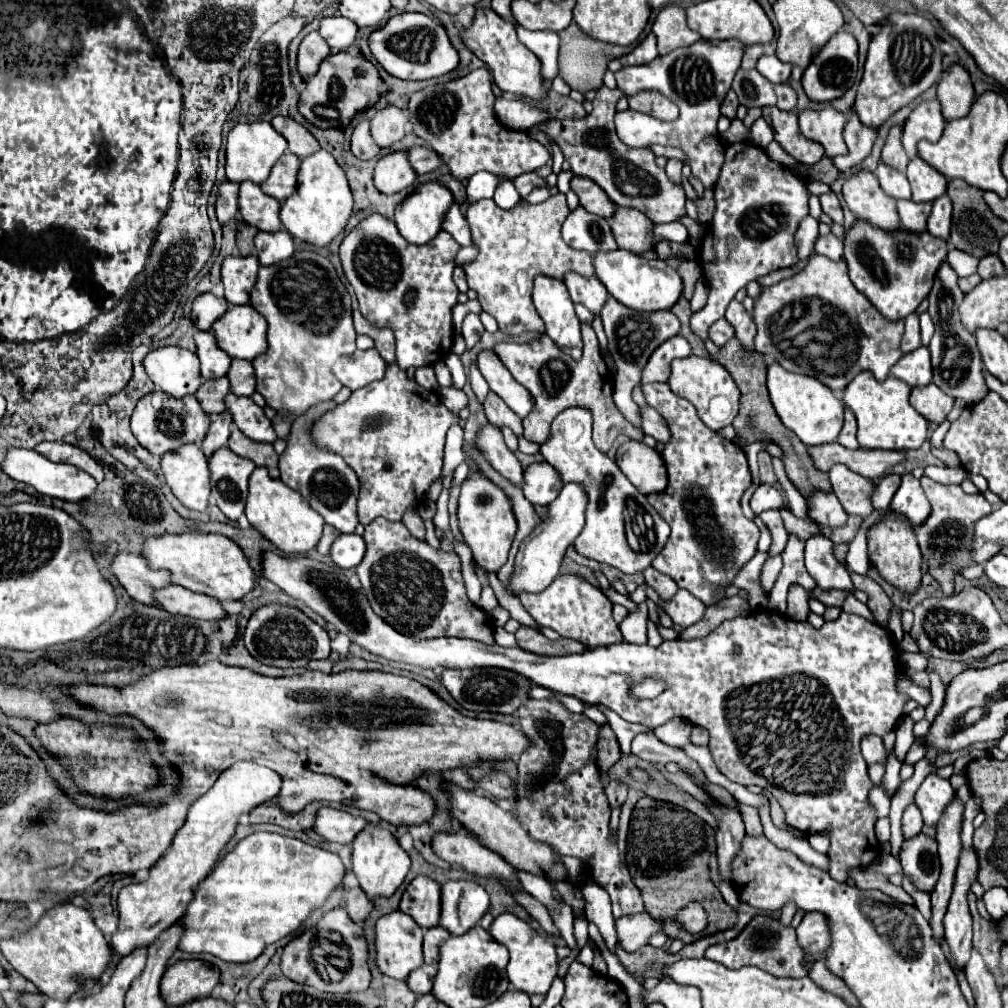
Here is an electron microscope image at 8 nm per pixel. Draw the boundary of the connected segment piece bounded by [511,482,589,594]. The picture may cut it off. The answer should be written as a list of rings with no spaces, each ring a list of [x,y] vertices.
[[[569,482],[563,486],[559,496],[549,504],[547,518],[519,546],[519,552],[515,556],[515,574],[511,578],[511,592],[513,594],[541,592],[553,582],[553,578],[559,574],[559,566],[565,556],[565,550],[581,534],[581,528],[585,524],[587,504],[589,504],[589,498],[585,496],[585,490],[577,482]]]

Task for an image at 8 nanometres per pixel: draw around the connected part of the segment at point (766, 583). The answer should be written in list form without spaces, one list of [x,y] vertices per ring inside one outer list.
[[[771,556],[765,560],[763,568],[761,568],[761,588],[765,588],[765,592],[769,594],[779,572],[781,572],[781,556]]]

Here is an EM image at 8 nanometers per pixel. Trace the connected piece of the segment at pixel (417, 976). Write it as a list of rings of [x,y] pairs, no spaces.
[[[423,964],[421,968],[413,970],[407,978],[407,984],[409,988],[415,992],[415,994],[427,994],[431,992],[431,986],[433,986],[433,976],[437,974],[437,968],[435,966],[427,966]]]

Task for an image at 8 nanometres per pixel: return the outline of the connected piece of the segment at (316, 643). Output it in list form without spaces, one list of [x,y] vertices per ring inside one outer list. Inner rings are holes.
[[[269,604],[261,606],[253,612],[249,618],[247,630],[245,630],[245,648],[255,660],[261,660],[267,666],[279,666],[279,668],[305,668],[309,660],[327,658],[331,652],[329,634],[309,620],[301,610]]]

